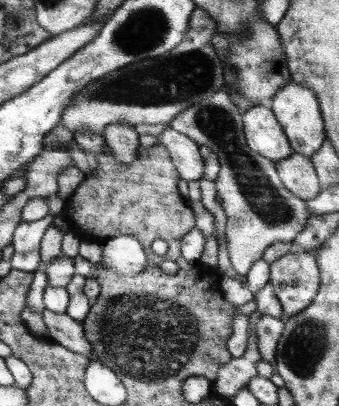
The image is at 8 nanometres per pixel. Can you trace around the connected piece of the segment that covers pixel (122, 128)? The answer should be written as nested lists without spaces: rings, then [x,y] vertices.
[[[129,123],[108,124],[103,131],[107,150],[118,161],[128,163],[137,158],[140,146],[136,127]]]

